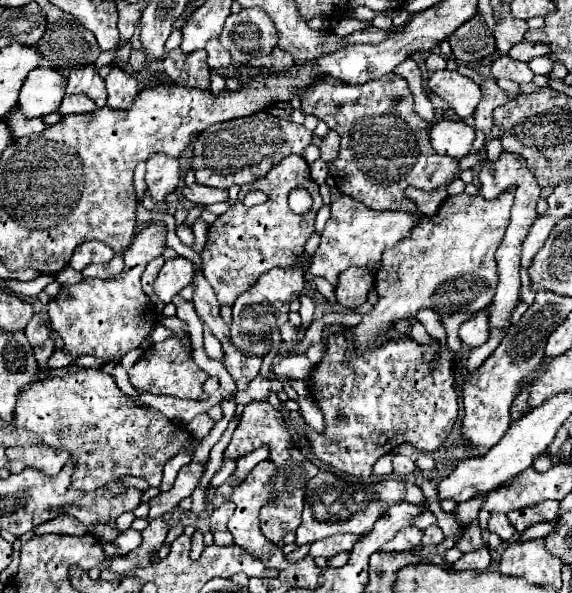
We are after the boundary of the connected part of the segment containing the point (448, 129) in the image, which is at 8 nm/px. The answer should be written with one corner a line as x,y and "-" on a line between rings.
438,121
432,125
430,129
430,139
432,139
432,147
440,153
440,155
448,155
448,157
456,157
462,159
472,143
474,143
476,131
466,125
464,121

